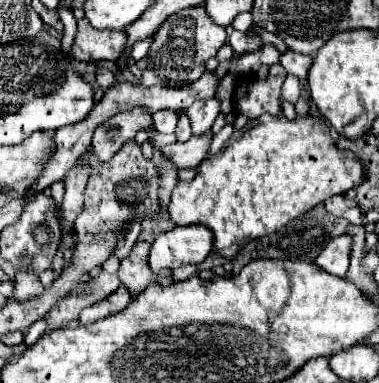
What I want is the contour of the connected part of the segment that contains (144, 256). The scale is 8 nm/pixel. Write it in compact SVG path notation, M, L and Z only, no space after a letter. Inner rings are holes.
M138 240L136 246L132 248L130 256L120 262L118 276L122 284L130 290L132 298L136 298L150 282L160 282L160 284L170 284L172 282L172 272L162 270L162 272L152 272L148 266L148 252L150 244Z

